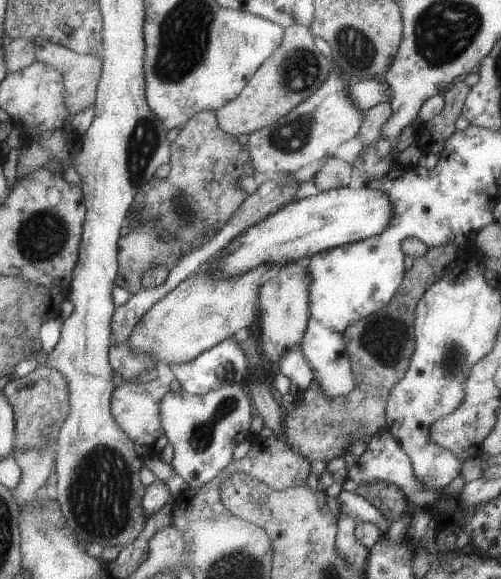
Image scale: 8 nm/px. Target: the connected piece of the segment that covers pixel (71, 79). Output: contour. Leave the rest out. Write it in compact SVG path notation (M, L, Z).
M36 39L34 43L37 61L51 65L62 72L65 81L65 102L72 116L84 111L88 105L94 107L97 100L97 87L103 74L104 59L92 54L76 53L74 50L50 40Z

